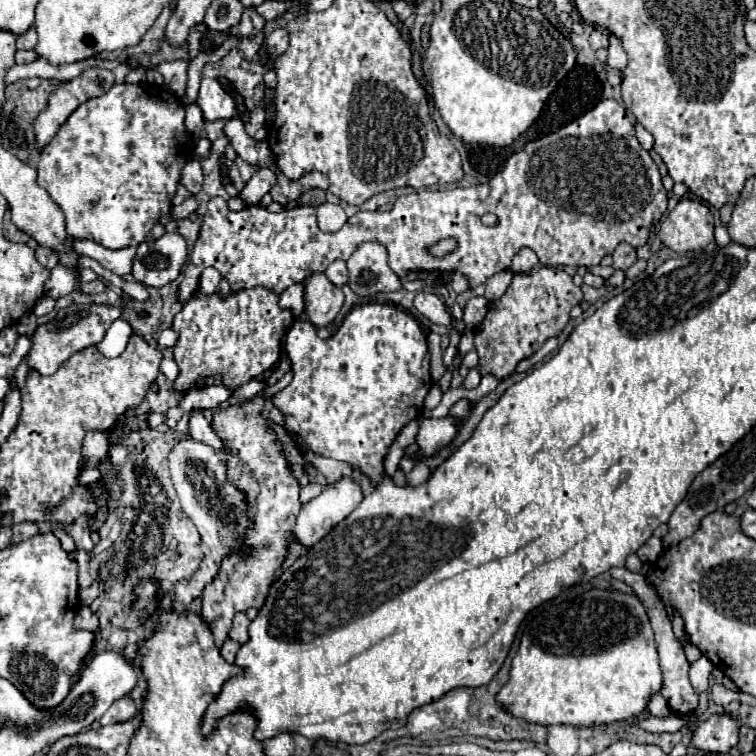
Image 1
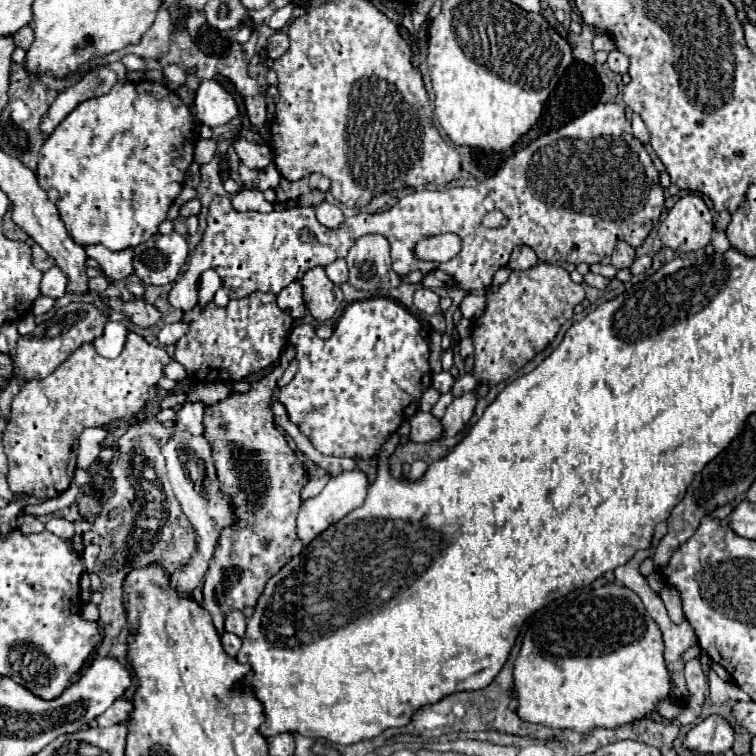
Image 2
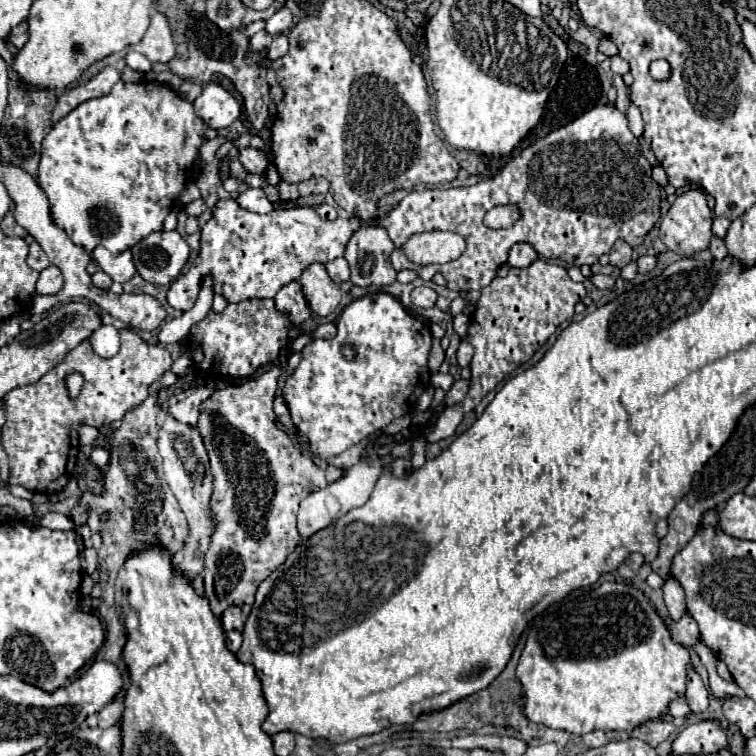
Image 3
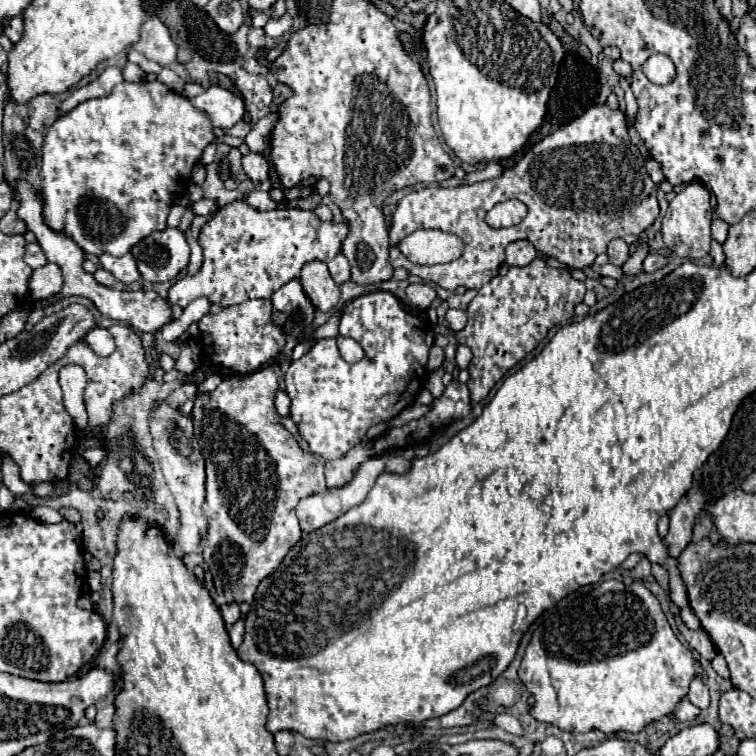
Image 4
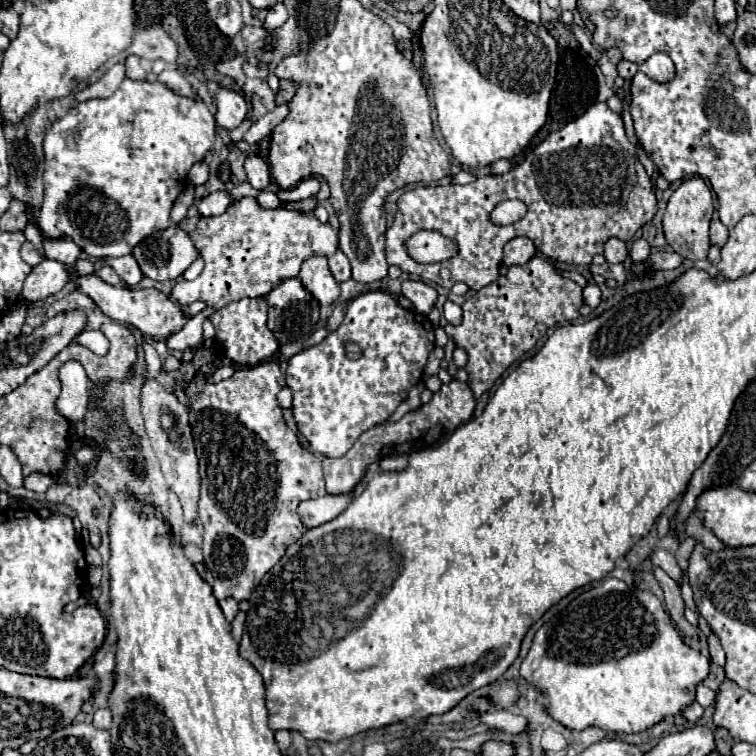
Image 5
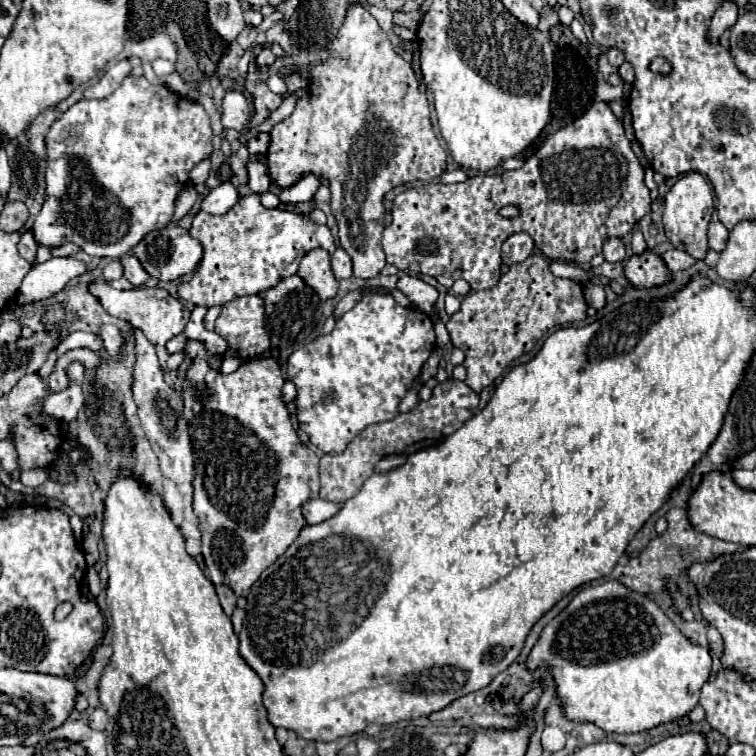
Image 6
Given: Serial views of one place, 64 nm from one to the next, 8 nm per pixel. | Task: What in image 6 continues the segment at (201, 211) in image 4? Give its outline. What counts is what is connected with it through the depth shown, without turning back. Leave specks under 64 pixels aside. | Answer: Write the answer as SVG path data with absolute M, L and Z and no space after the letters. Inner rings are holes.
M224 182L210 190L210 194L202 200L202 210L208 214L224 214L238 202L238 198L238 190L232 186L232 182Z

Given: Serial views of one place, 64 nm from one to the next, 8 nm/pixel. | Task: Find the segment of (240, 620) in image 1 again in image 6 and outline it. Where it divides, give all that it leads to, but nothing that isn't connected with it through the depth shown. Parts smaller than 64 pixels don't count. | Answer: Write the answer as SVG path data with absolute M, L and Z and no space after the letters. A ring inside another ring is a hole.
M218 586L218 596L220 596L220 604L222 604L224 612L228 616L232 616L232 612L236 608L236 596L234 596L234 592L228 586Z

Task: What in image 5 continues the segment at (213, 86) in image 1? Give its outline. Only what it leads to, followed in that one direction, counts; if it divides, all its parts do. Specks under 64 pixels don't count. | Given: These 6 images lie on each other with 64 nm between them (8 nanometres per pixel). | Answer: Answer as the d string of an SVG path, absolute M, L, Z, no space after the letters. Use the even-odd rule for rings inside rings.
M220 88L214 96L212 102L216 106L216 124L224 130L236 128L240 126L240 122L246 118L248 108L246 108L246 100L242 94L228 90L228 88Z

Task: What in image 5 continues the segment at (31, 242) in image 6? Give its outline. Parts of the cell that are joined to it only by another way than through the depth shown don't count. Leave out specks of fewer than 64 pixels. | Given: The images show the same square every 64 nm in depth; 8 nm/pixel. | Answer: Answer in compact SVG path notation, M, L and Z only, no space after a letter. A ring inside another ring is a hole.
M24 242L24 244L22 244L20 254L22 254L24 262L30 264L30 266L36 266L36 264L40 264L40 262L44 260L44 256L42 256L42 254L40 254L40 252L30 244L30 242Z

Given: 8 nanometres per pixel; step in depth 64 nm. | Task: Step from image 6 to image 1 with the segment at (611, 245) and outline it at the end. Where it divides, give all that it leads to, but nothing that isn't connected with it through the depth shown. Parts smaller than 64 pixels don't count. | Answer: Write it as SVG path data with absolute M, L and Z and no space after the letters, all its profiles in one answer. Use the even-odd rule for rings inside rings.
M622 242L622 244L616 246L612 258L614 258L614 264L612 266L616 270L628 270L636 262L636 248L632 248L630 244Z

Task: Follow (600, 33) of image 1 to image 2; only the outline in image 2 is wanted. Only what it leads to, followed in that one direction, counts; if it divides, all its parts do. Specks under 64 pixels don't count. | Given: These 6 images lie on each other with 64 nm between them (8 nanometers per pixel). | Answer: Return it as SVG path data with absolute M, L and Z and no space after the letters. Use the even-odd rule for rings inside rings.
M596 34L594 40L592 40L592 46L594 50L604 50L604 52L610 52L614 48L614 42L608 34Z

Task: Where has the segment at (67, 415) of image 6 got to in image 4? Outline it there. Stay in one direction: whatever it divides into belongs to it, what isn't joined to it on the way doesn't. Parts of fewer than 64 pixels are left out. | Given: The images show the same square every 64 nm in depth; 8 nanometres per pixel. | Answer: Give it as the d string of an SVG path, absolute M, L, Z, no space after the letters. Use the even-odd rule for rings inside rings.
M66 366L60 370L60 386L64 392L64 406L70 412L70 416L74 416L74 424L80 432L86 430L88 426L88 416L86 416L86 408L82 402L82 394L86 388L86 374L80 366Z

